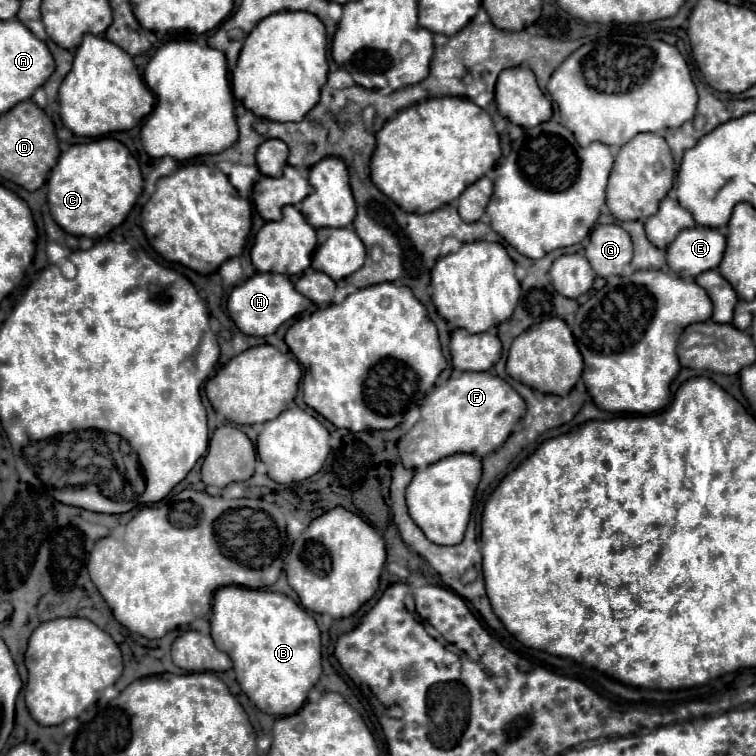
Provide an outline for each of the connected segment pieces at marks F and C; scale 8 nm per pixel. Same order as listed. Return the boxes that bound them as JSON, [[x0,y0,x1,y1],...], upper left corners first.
[[397,372,525,470],[47,138,143,238]]

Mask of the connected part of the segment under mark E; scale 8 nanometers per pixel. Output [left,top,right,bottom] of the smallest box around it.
[667,226,725,278]

